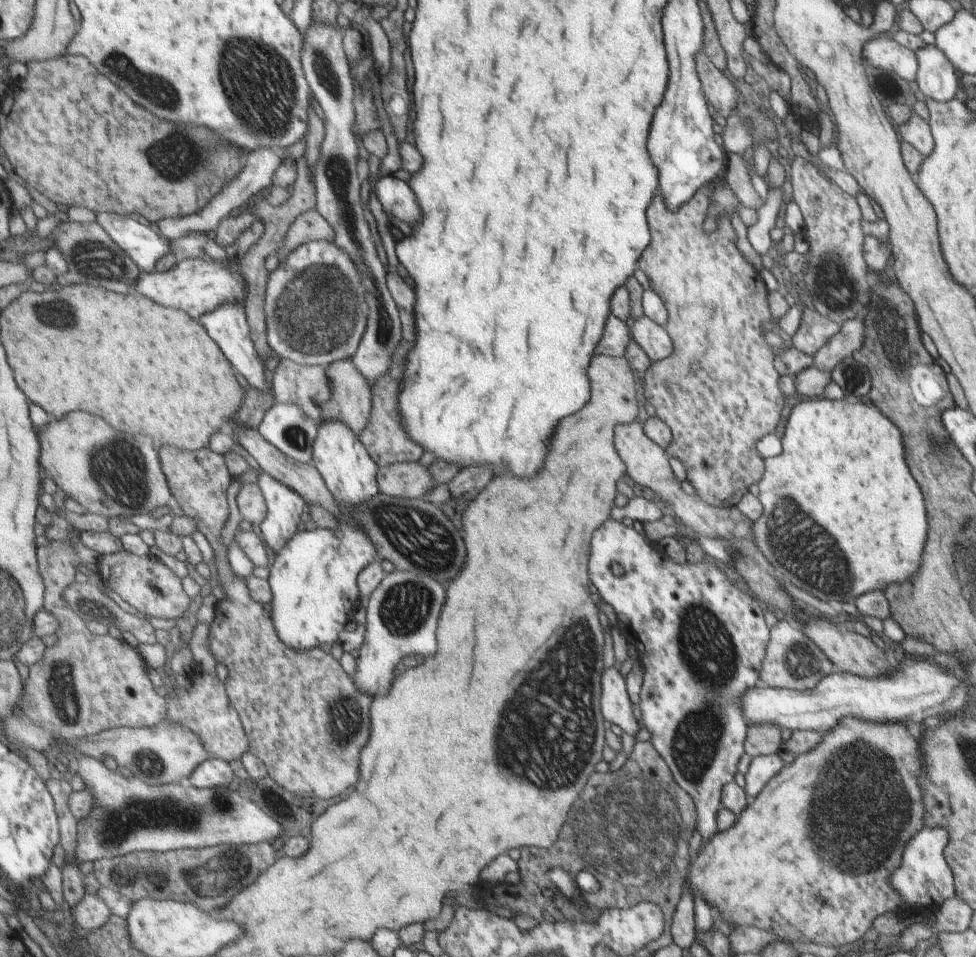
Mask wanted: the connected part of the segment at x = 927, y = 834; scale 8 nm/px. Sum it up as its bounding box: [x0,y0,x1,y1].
[889,827,954,915]

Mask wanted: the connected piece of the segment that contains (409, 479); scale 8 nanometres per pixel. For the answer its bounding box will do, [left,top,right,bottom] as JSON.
[376,463,432,499]

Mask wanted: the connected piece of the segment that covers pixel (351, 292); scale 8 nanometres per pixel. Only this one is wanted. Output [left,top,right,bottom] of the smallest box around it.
[266,241,366,367]

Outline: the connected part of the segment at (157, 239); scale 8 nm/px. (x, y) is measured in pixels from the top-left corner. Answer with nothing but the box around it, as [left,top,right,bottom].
[95,211,172,271]

